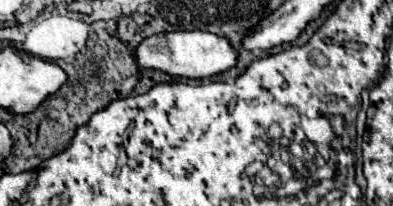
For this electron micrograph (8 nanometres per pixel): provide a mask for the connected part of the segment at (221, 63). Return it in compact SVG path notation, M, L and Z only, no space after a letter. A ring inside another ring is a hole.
M166 32L146 38L138 48L138 66L144 70L162 70L170 76L184 76L184 78L208 78L220 72L230 70L236 66L238 52L236 48L222 36L216 36L212 32Z

